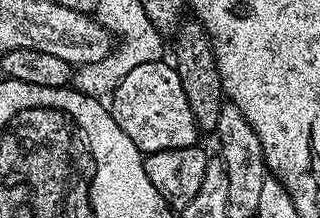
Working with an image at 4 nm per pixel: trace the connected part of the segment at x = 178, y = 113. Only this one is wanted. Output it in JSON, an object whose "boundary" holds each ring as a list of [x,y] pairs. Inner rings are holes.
{"boundary":[[[168,61],[139,64],[132,72],[127,72],[111,95],[113,118],[131,136],[131,140],[145,154],[154,154],[175,148],[196,146],[199,131],[195,116],[191,116],[191,104],[179,84],[179,76]]]}

